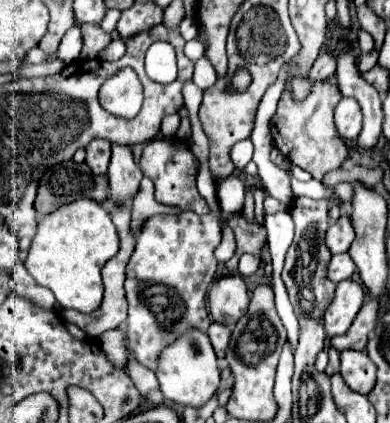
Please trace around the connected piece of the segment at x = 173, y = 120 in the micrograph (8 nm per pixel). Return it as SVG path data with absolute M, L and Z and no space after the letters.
M178 113L168 115L168 117L162 121L162 135L164 135L164 137L174 137L178 125L180 125L180 115L178 115Z

